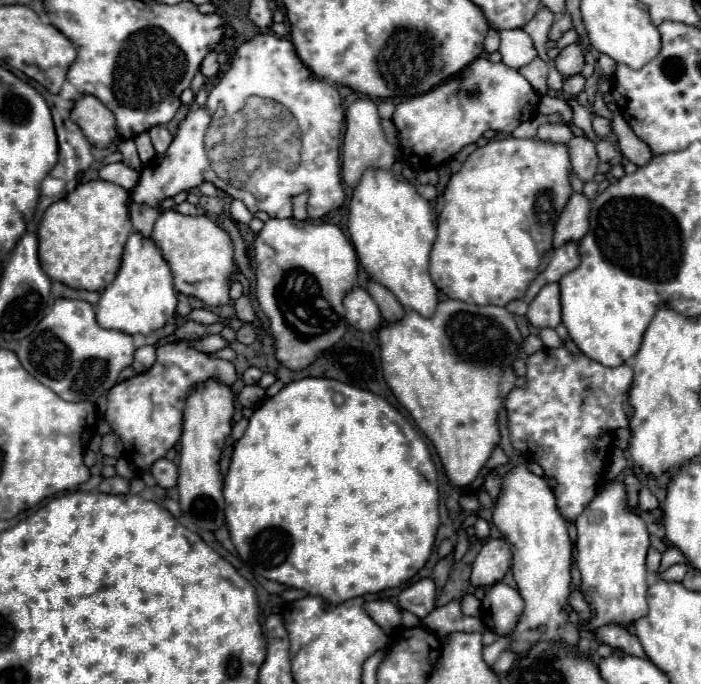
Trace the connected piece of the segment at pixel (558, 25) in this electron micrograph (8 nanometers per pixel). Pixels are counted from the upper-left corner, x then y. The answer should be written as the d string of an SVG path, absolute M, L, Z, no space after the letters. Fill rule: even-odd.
M562 14L560 18L556 18L554 20L554 24L552 24L552 28L550 28L550 40L552 42L556 42L564 32L568 32L570 30L570 16L568 14Z

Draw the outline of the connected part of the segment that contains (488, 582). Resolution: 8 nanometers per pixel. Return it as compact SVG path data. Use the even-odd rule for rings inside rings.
M488 540L472 564L472 586L492 586L504 578L512 564L512 550L504 540Z

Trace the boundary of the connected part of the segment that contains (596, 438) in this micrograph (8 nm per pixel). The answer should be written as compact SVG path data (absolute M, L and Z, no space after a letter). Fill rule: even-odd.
M562 346L558 350L550 350L550 348L542 348L540 352L532 354L528 360L526 360L526 366L528 366L528 372L526 372L526 388L514 388L508 398L506 398L506 412L508 412L508 422L510 422L510 440L512 440L512 446L516 452L522 452L526 454L530 460L536 460L542 468L544 468L544 480L548 482L548 486L552 488L554 496L556 496L556 504L558 504L558 510L564 518L568 520L574 520L588 504L590 500L596 496L596 488L598 484L602 482L602 470L604 470L604 438L606 434L614 432L616 428L626 428L628 426L628 416L630 416L630 406L626 404L626 392L632 384L632 368L628 364L622 364L622 366L616 366L616 368L608 368L608 366L602 366L600 362L594 362L590 360L588 356L580 354L580 356L570 356L568 350Z

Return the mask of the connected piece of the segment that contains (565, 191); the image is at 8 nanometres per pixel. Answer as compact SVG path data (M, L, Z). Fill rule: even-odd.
M504 138L504 140L492 140L482 148L476 148L468 160L462 164L460 172L456 172L446 190L444 190L444 208L438 216L438 238L432 246L432 254L430 254L430 274L432 280L436 284L436 288L446 294L452 300L462 300L468 304L496 304L496 306L508 306L508 302L524 298L530 282L538 276L538 268L544 260L544 256L548 254L548 250L552 248L552 236L554 236L554 224L562 212L562 208L568 202L568 196L572 194L572 186L568 182L568 174L572 172L572 166L568 164L568 148L564 148L564 144L552 144L552 142L540 142L540 140L520 140L520 138Z

